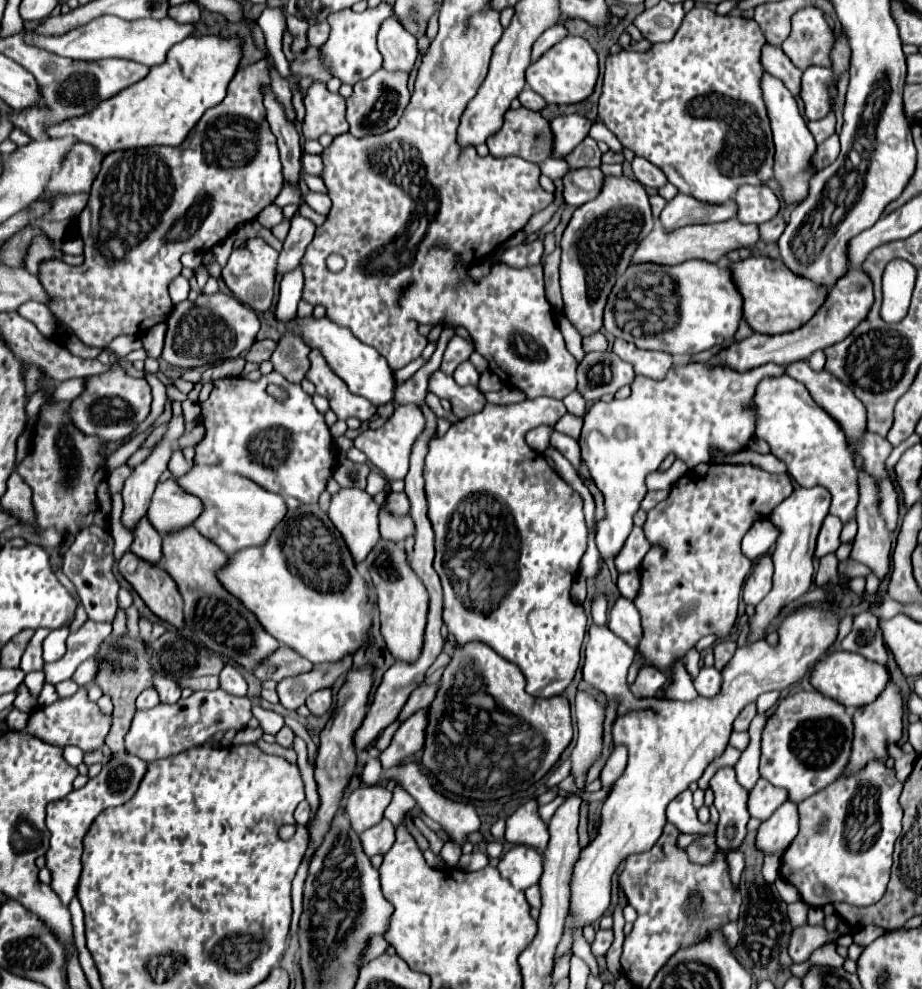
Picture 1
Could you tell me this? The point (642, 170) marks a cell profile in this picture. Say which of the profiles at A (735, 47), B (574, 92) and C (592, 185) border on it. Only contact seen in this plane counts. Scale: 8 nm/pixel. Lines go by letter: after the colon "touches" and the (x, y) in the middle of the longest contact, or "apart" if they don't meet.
A: touches (654, 165)
B: apart
C: apart

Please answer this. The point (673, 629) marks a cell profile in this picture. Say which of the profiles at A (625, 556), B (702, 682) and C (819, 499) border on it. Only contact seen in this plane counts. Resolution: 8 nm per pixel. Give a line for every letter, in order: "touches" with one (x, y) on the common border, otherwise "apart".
A: touches (645, 535)
B: apart
C: touches (782, 501)

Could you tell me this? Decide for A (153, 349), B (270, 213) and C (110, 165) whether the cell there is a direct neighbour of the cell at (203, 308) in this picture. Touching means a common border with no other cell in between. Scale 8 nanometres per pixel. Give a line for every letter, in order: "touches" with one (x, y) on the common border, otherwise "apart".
A: touches (163, 339)
B: apart
C: touches (169, 313)

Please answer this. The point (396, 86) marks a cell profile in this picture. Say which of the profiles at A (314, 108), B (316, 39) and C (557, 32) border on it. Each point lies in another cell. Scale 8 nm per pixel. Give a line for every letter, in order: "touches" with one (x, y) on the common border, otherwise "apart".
A: touches (345, 116)
B: apart
C: apart

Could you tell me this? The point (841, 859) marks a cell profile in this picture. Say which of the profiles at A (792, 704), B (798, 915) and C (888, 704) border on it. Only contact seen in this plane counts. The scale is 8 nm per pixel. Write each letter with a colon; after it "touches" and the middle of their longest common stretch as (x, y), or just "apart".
A: touches (819, 789)
B: touches (805, 903)
C: touches (863, 764)

